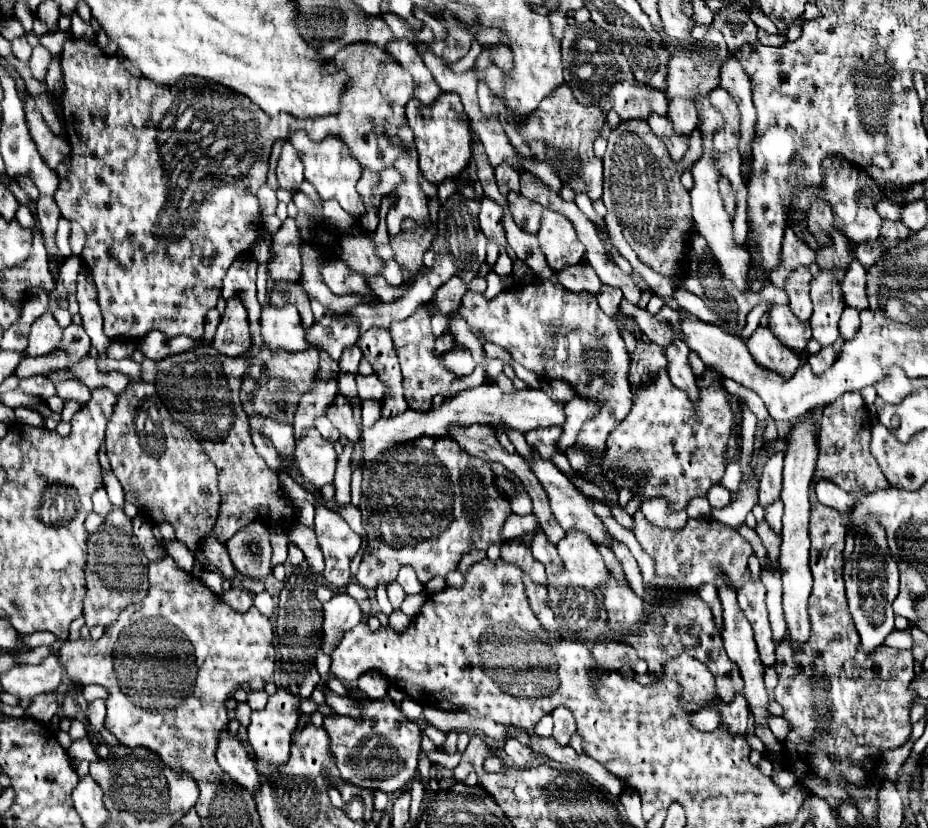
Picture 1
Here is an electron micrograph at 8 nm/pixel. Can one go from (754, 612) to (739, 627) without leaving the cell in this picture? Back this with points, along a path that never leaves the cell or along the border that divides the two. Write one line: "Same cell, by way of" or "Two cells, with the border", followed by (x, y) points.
Two cells, with the border (739, 586), (738, 603), (745, 618), (751, 623), (760, 659), (765, 667)

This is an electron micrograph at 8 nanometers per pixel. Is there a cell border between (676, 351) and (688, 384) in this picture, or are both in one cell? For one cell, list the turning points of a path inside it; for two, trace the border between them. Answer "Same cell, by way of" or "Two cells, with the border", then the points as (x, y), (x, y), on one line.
Same cell, by way of (679, 367)

